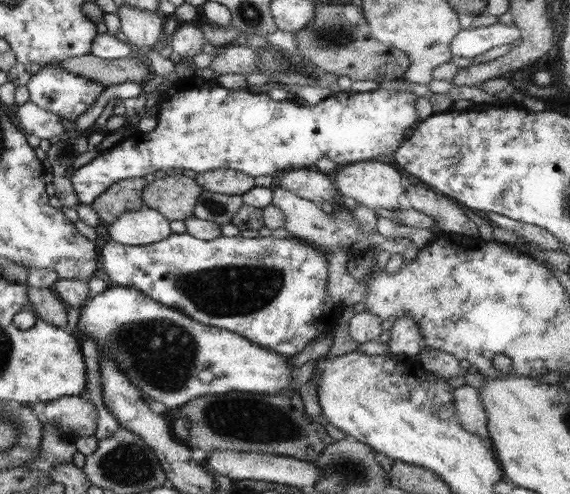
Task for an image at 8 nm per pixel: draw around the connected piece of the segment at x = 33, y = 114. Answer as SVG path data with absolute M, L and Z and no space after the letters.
M30 101L18 104L16 120L18 120L18 128L21 131L27 135L34 134L42 140L49 140L52 136L60 136L60 134L66 133L59 116Z

